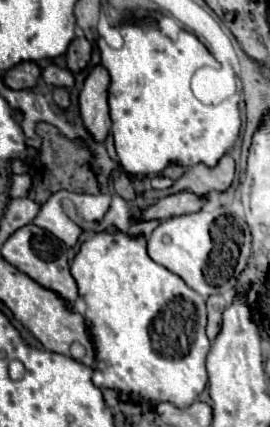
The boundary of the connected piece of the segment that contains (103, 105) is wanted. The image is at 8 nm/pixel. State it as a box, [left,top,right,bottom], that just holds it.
[80,64,110,142]

